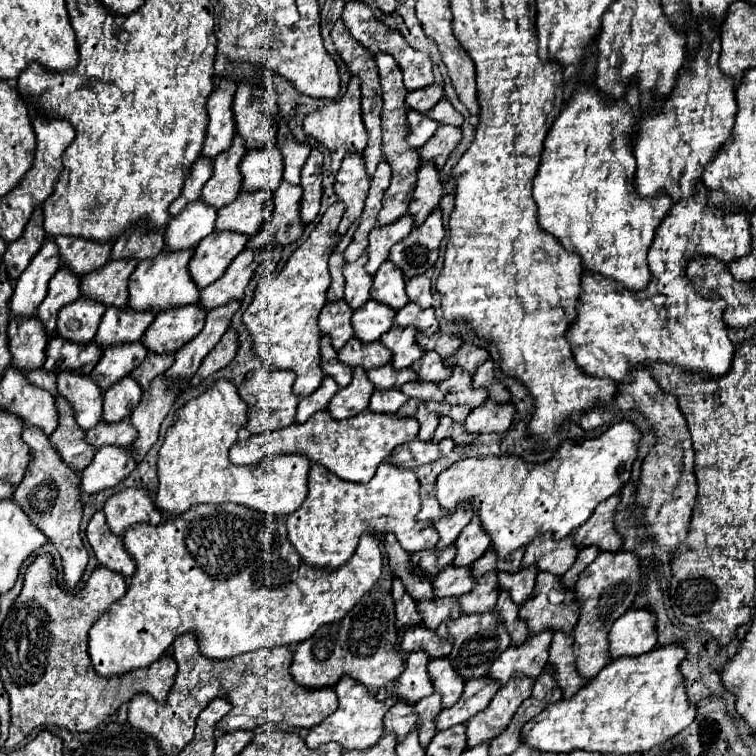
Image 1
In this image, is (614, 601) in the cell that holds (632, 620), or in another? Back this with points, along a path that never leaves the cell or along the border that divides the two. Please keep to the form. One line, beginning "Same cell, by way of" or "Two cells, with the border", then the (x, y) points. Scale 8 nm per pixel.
Two cells, with the border (610, 660), (608, 650), (609, 631), (611, 630), (613, 623), (615, 623), (615, 621), (617, 621), (619, 617), (622, 617), (630, 608), (632, 608)

